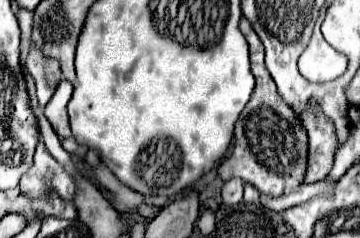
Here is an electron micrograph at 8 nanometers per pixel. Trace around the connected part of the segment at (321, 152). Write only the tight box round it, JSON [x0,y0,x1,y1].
[302,99,338,183]

